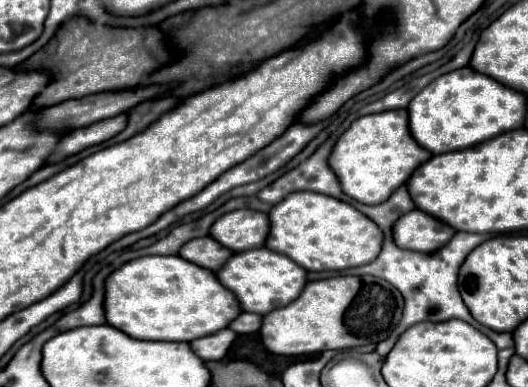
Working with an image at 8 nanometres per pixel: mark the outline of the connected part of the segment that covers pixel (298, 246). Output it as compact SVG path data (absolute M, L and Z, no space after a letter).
M302 191L288 195L268 211L270 233L264 247L296 261L306 271L344 271L370 263L382 247L382 231L352 205L328 195Z

